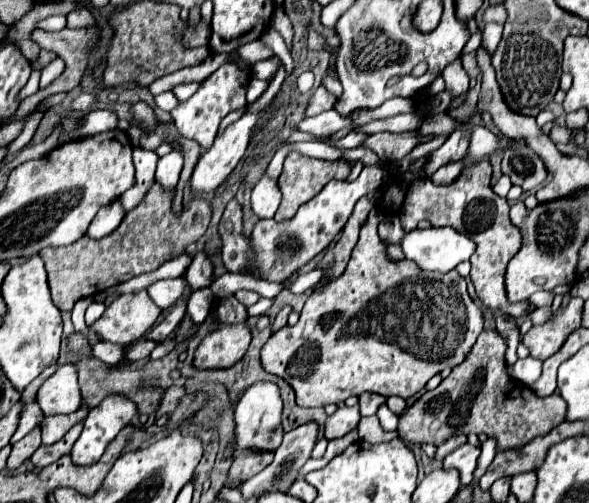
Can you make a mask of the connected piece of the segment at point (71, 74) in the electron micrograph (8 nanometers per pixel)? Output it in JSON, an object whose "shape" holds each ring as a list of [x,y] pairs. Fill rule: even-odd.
{"shape":[[[94,27],[88,29],[62,29],[58,33],[48,33],[34,29],[32,39],[48,51],[54,51],[66,63],[66,71],[46,89],[40,89],[36,97],[42,101],[56,93],[70,93],[82,79],[82,75],[90,69],[86,65],[86,53],[92,43],[98,41],[98,31]]]}

